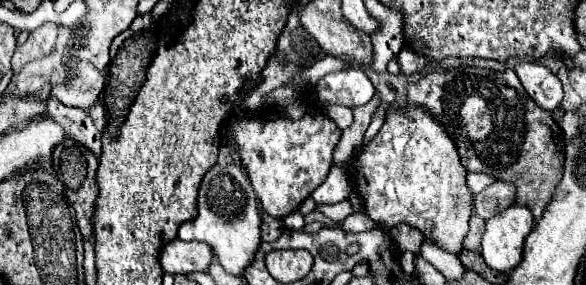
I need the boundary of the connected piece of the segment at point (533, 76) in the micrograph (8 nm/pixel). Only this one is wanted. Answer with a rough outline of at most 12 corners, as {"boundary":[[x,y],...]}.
{"boundary":[[535,62],[515,72],[539,108],[553,112],[563,100],[561,80]]}

